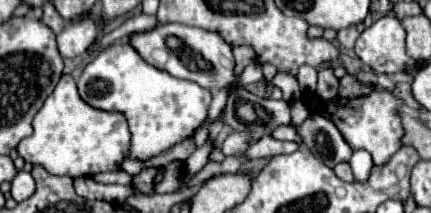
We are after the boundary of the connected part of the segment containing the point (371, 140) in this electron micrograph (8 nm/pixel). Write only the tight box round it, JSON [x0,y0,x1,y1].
[306,83,404,165]

